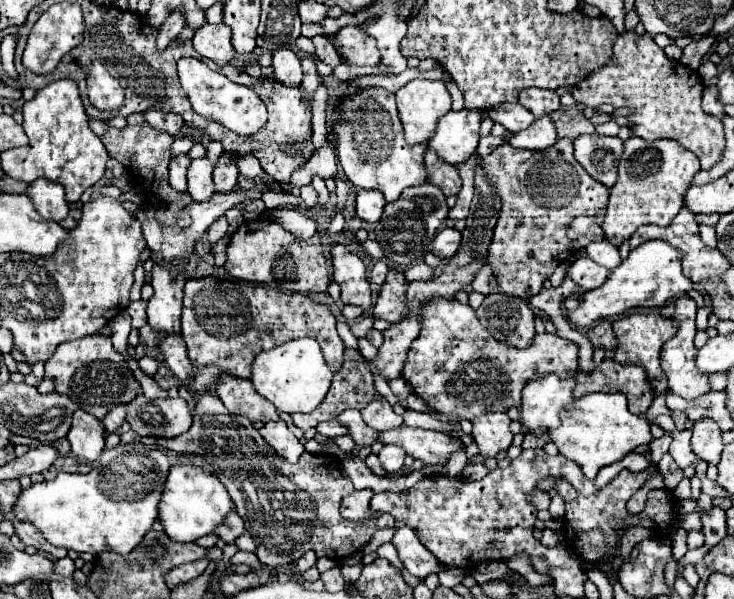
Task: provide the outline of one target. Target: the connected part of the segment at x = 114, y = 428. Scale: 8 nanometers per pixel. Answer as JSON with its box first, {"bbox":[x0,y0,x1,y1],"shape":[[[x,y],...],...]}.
{"bbox":[102,408,126,432],"shape":[[[112,408],[112,412],[106,414],[106,420],[102,420],[108,432],[120,432],[124,422],[126,422],[126,408]]]}

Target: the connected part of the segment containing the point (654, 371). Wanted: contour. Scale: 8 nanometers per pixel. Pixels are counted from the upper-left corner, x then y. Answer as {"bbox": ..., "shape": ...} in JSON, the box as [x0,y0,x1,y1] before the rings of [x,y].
{"bbox":[612,314,676,394],"shape":[[[630,314],[624,318],[618,318],[612,322],[614,334],[618,336],[618,346],[614,352],[614,360],[620,364],[640,364],[648,372],[648,380],[652,382],[652,388],[656,394],[666,392],[666,374],[660,368],[660,348],[662,344],[674,336],[676,324],[672,318],[662,318],[660,314]]]}

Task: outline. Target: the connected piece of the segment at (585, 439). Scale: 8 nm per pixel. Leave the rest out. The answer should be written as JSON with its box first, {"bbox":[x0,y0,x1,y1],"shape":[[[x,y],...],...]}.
{"bbox":[548,392,652,478],"shape":[[[600,392],[574,400],[572,415],[563,415],[560,420],[558,428],[548,430],[550,440],[558,446],[560,454],[578,462],[588,478],[596,478],[602,466],[614,464],[634,448],[652,442],[648,420],[632,414],[626,406],[626,396],[622,394]]]}

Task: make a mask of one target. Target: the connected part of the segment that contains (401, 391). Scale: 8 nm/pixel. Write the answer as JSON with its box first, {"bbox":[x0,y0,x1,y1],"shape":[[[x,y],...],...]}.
{"bbox":[387,377,412,400],"shape":[[[403,377],[389,380],[387,381],[387,383],[400,400],[407,399],[412,391],[410,384],[406,384],[406,380]]]}

